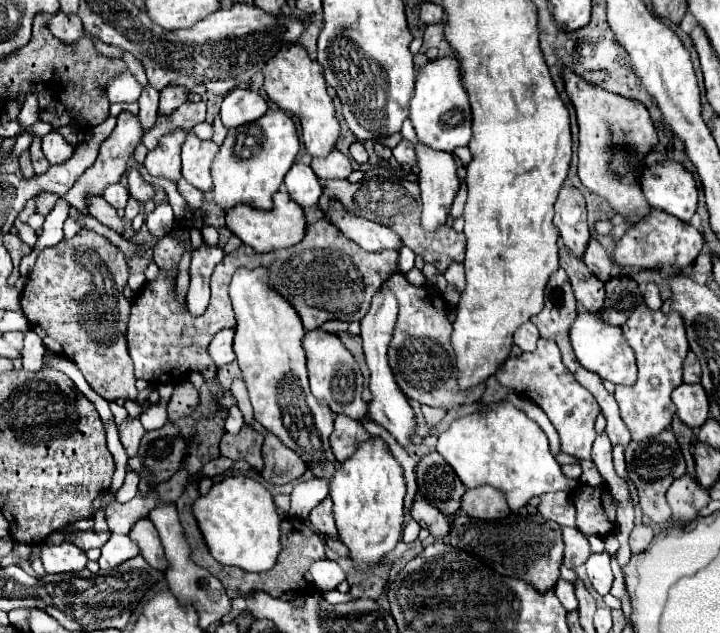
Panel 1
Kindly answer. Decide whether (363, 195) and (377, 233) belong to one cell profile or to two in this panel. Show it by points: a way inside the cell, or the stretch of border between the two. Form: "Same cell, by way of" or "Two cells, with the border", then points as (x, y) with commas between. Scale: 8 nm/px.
Two cells, with the border (337, 202), (351, 215), (362, 216), (363, 219), (373, 220), (388, 226), (388, 228), (392, 228), (400, 237), (403, 245)

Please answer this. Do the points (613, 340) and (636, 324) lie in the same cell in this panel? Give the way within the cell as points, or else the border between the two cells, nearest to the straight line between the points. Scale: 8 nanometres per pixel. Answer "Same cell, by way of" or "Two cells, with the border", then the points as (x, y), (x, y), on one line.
Two cells, with the border (617, 385), (631, 387), (637, 380), (635, 354), (626, 342), (620, 327)

